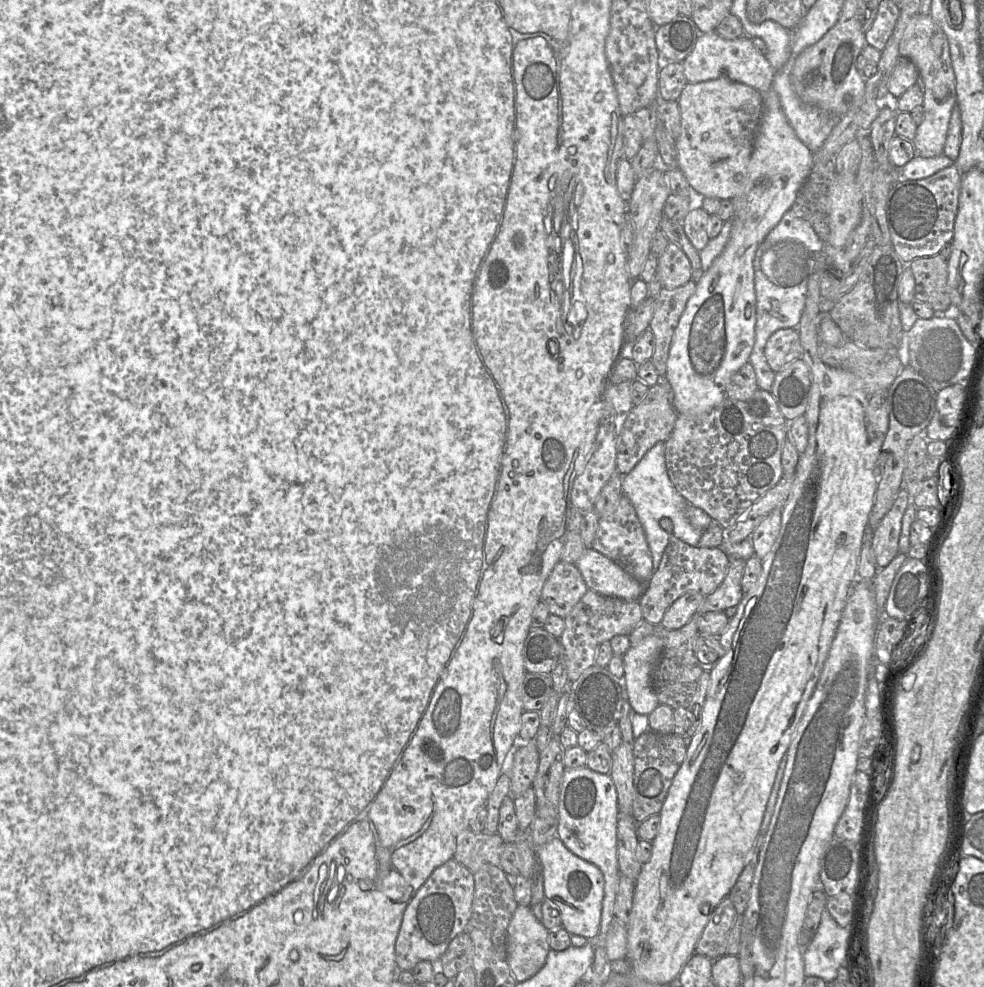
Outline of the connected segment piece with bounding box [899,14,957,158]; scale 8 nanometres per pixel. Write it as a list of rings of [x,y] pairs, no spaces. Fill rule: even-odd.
[[[918,14],[907,25],[899,44],[900,56],[909,58],[917,67],[924,92],[924,120],[912,141],[922,157],[943,154],[952,109],[957,104],[956,78],[952,66],[948,39],[930,15]]]

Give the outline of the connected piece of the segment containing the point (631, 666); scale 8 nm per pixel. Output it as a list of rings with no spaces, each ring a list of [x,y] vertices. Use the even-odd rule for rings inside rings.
[[[652,635],[630,646],[622,656],[627,700],[636,713],[649,715],[660,705],[652,687],[652,672],[662,651],[662,639]]]

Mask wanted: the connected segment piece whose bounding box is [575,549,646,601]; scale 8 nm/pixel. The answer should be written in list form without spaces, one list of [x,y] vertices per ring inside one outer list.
[[[584,549],[575,565],[588,589],[606,597],[636,601],[640,599],[646,586],[611,559],[593,549]]]

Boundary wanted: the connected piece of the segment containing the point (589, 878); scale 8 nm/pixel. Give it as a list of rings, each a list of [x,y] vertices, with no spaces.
[[[558,836],[534,848],[542,866],[544,895],[560,910],[562,926],[571,935],[594,938],[600,928],[605,880],[601,870],[572,853]]]

